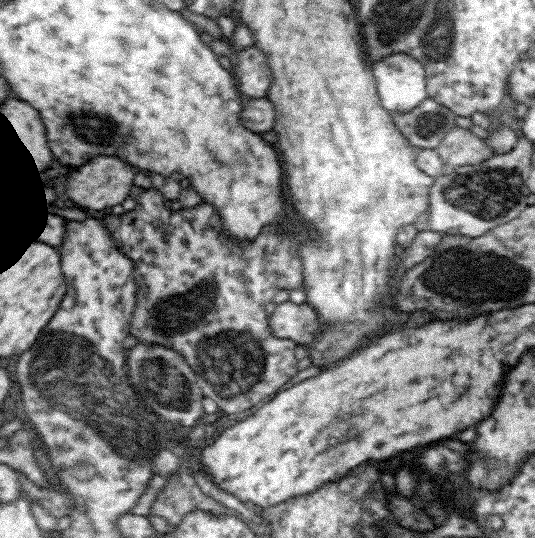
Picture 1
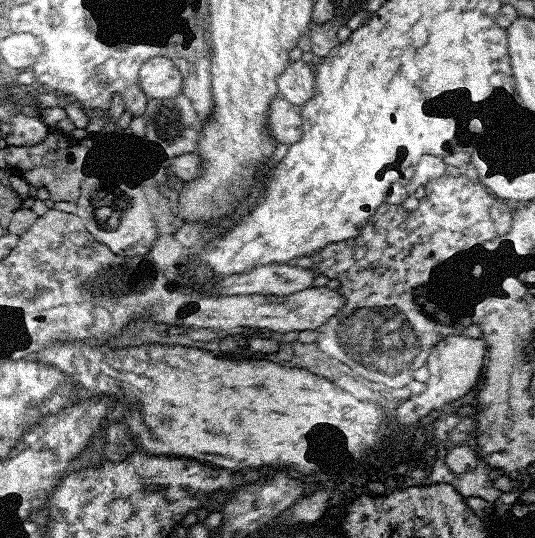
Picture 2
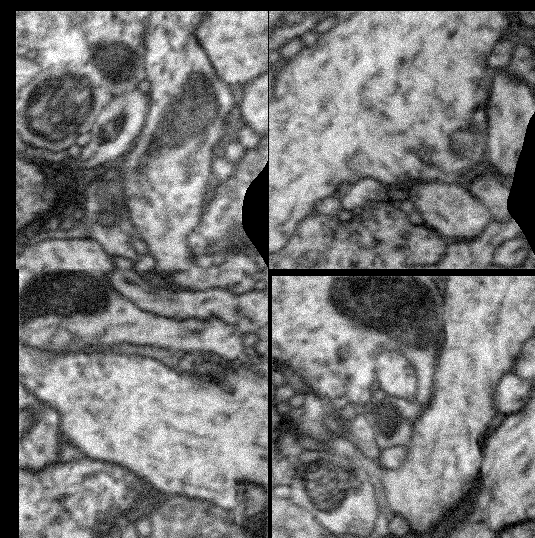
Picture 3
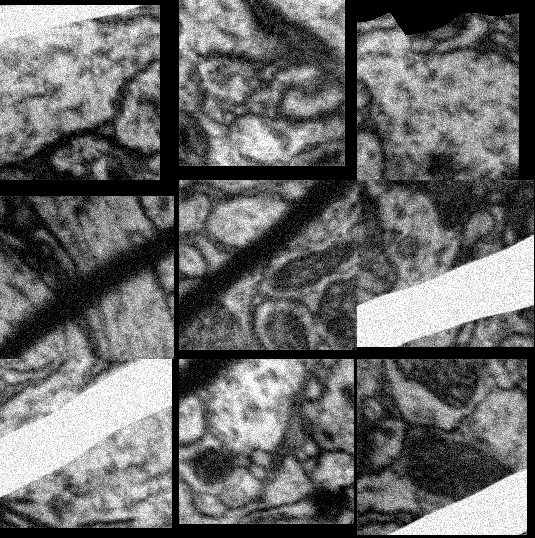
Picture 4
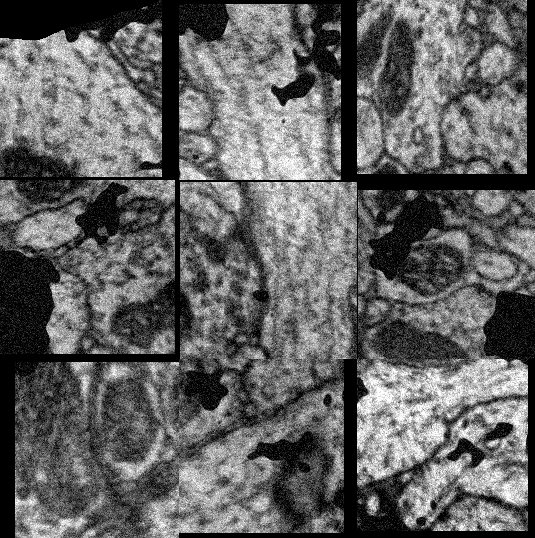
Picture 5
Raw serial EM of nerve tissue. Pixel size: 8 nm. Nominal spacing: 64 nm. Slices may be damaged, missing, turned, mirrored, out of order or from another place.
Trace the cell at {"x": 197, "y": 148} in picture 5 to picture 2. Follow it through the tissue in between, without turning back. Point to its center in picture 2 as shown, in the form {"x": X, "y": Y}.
{"x": 286, "y": 119}

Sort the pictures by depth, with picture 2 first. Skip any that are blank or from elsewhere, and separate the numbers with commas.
2, 3, 4, 1, 5

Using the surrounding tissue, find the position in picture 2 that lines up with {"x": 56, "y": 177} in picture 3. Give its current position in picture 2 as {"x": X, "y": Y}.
{"x": 406, "y": 416}

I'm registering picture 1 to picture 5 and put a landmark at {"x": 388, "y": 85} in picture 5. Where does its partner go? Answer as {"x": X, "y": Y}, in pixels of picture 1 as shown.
{"x": 428, "y": 36}

